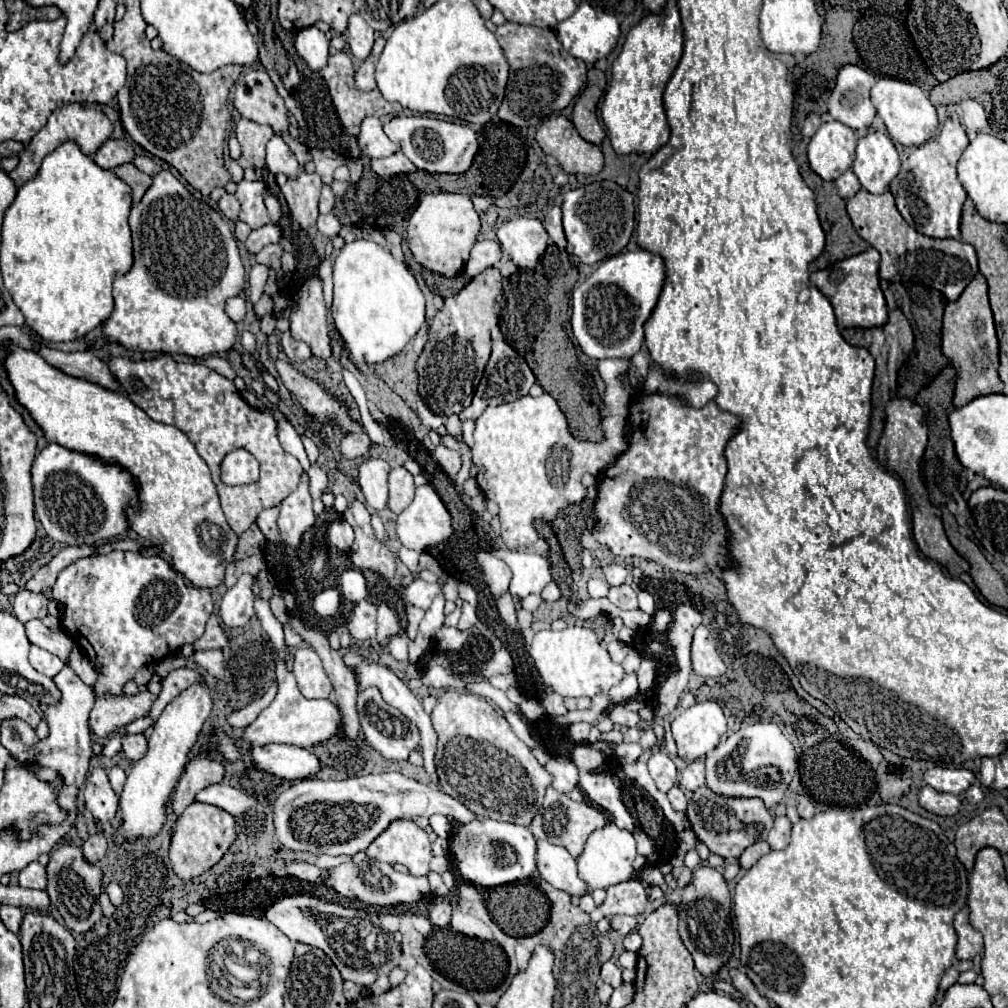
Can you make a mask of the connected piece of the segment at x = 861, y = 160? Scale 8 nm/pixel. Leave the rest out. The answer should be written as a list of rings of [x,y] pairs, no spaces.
[[[869,132],[859,138],[853,172],[861,186],[871,194],[883,194],[889,182],[899,174],[899,154],[889,136],[883,132]]]

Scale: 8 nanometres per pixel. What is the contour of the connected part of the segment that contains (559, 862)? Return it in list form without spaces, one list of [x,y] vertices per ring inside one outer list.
[[[537,840],[537,872],[553,888],[571,896],[583,896],[587,884],[577,876],[577,864],[561,846],[553,848],[543,840]]]

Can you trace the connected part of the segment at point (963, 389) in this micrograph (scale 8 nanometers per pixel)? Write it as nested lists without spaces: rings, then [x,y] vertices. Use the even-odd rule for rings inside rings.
[[[977,274],[967,290],[955,300],[945,306],[943,316],[943,332],[941,332],[941,350],[951,360],[955,372],[957,372],[957,384],[955,384],[955,408],[965,406],[977,396],[995,394],[1003,390],[1003,382],[997,376],[999,368],[999,344],[993,324],[993,314],[987,300],[987,282],[983,274]]]

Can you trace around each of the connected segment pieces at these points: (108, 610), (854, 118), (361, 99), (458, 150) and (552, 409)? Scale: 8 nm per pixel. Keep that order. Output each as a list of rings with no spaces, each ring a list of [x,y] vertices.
[[[123,550],[83,556],[69,564],[65,570],[59,572],[51,600],[61,602],[63,630],[73,638],[73,642],[81,648],[81,652],[99,674],[99,680],[93,688],[97,696],[105,692],[121,694],[123,684],[131,680],[141,666],[159,662],[161,658],[175,654],[183,644],[193,644],[197,638],[203,636],[207,618],[213,612],[213,598],[209,590],[187,584],[183,574],[173,570],[173,566],[161,556],[143,556],[141,552]]]
[[[843,66],[827,102],[829,114],[851,130],[867,130],[875,118],[875,106],[869,100],[873,84],[875,78],[859,66]]]
[[[337,52],[329,58],[327,66],[321,70],[321,76],[329,88],[329,94],[331,94],[333,105],[339,118],[341,118],[341,124],[345,128],[345,132],[349,136],[357,136],[359,134],[359,126],[363,122],[363,118],[367,116],[387,116],[387,114],[401,114],[401,106],[399,104],[391,104],[387,102],[379,90],[373,90],[373,92],[359,92],[355,86],[353,86],[353,62],[351,58],[345,54],[345,52]]]
[[[397,116],[389,120],[385,126],[385,134],[389,140],[397,142],[403,150],[403,154],[425,172],[439,172],[439,174],[461,174],[467,172],[473,156],[479,148],[475,132],[463,124],[445,122],[433,116]]]
[[[605,388],[603,394],[603,434],[605,438],[601,442],[579,442],[571,436],[567,428],[567,420],[563,412],[559,410],[557,402],[549,394],[541,394],[539,398],[523,396],[519,400],[499,404],[495,408],[487,408],[475,428],[475,444],[473,444],[473,462],[479,466],[477,482],[481,486],[481,492],[485,498],[499,504],[499,518],[501,518],[501,538],[509,548],[529,548],[537,540],[537,532],[533,522],[541,519],[552,522],[557,512],[569,504],[577,504],[585,498],[585,488],[581,484],[581,478],[585,472],[597,474],[599,470],[607,468],[623,450],[625,446],[611,446],[611,428],[607,422],[609,412],[609,388]]]

